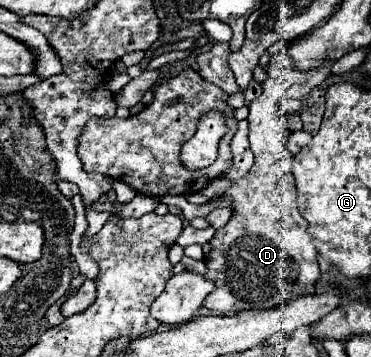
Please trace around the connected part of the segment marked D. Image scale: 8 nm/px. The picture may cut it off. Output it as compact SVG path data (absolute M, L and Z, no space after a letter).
M285 52L275 54L271 58L269 78L263 82L263 94L249 104L247 122L255 164L245 178L235 180L225 192L233 200L233 216L215 232L215 240L211 240L213 250L205 258L205 276L215 282L215 290L203 306L217 314L235 314L241 308L275 308L283 300L315 292L319 278L317 250L307 232L309 224L297 206L291 174L293 154L285 146L289 130L277 112L277 102L283 98L303 98L329 76L331 66L333 60L327 58L321 62L321 68L301 72Z

